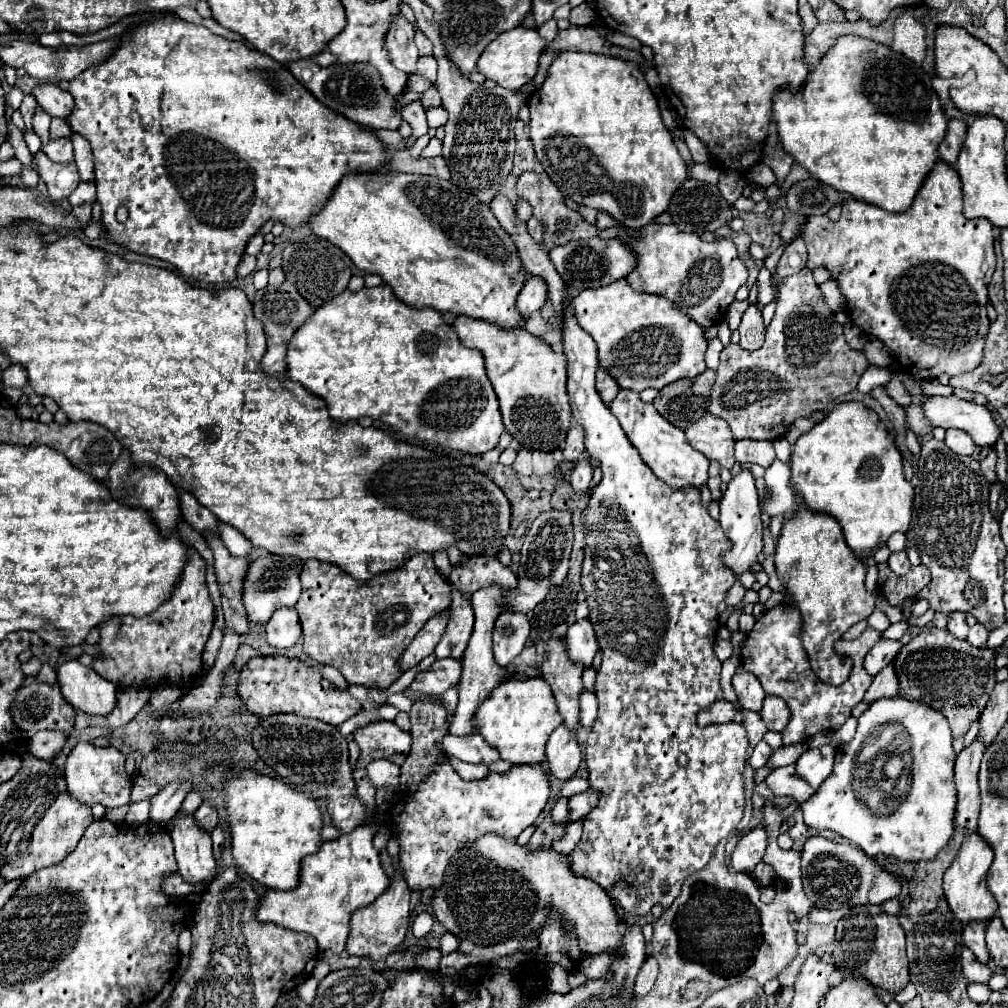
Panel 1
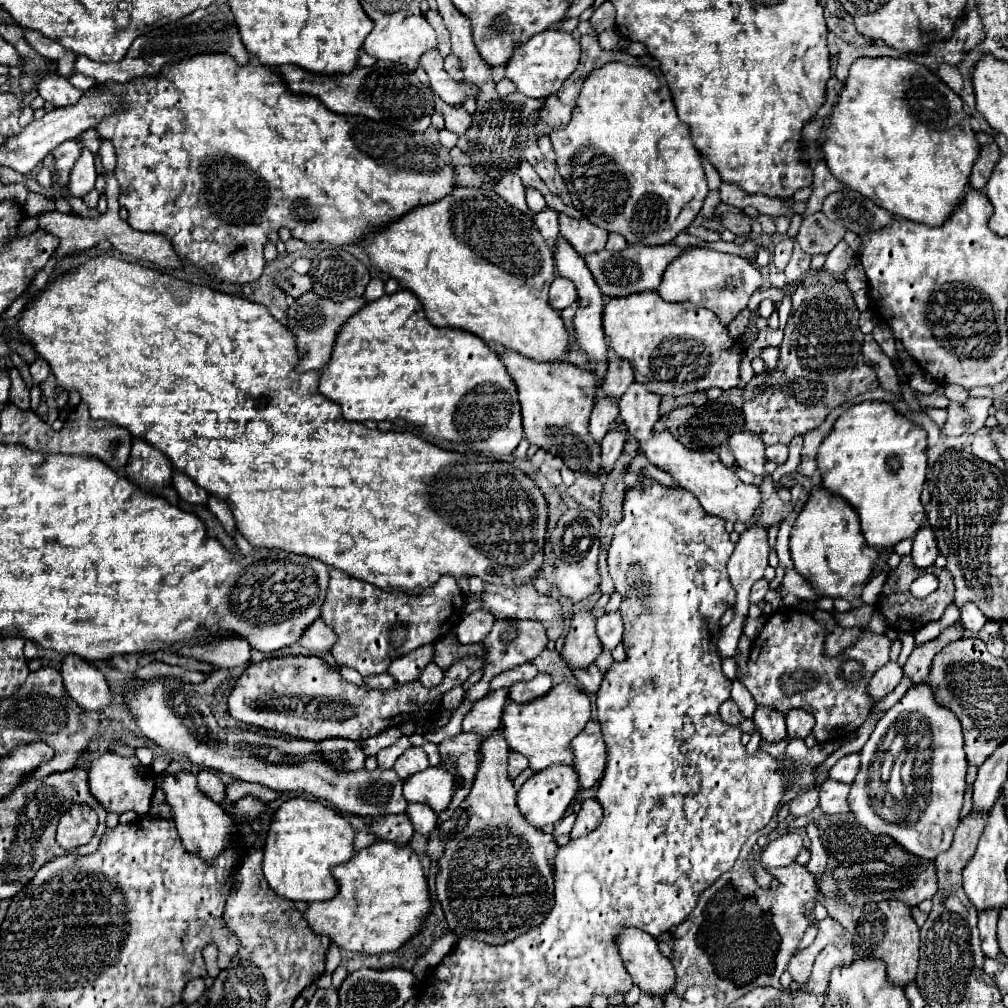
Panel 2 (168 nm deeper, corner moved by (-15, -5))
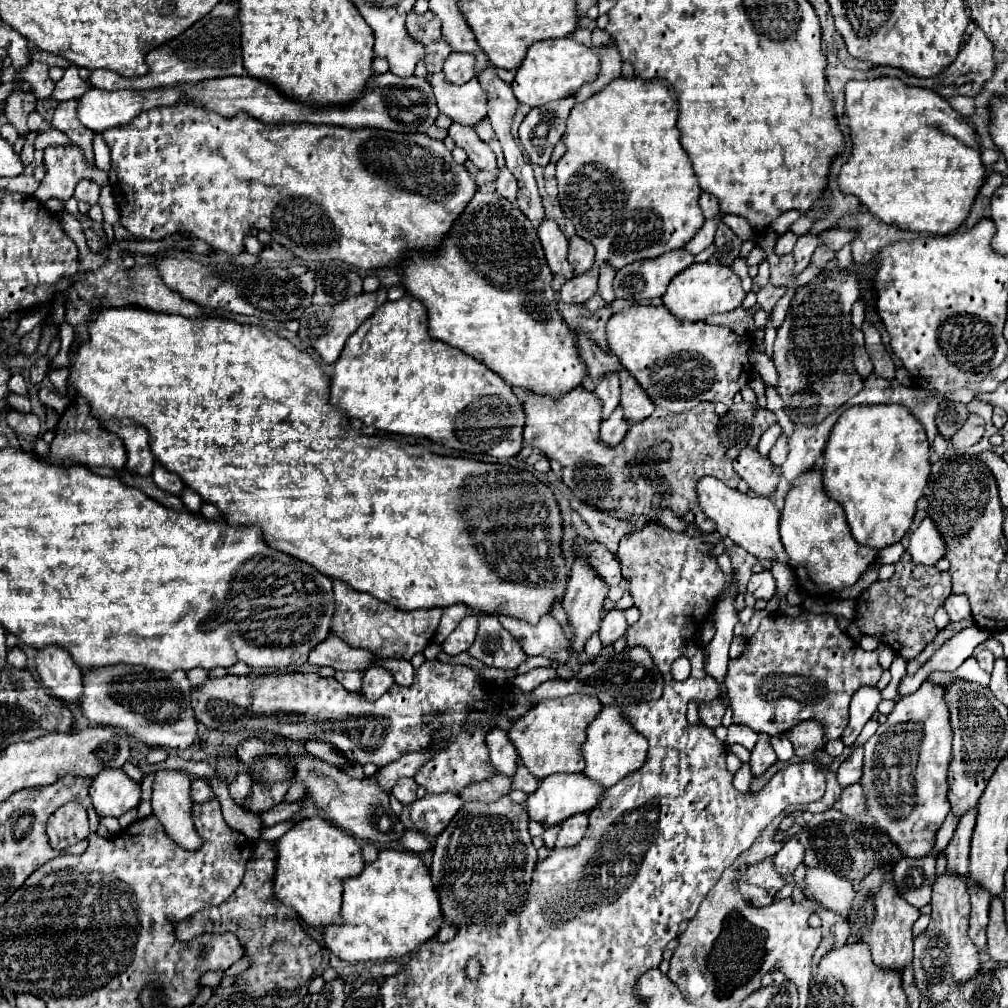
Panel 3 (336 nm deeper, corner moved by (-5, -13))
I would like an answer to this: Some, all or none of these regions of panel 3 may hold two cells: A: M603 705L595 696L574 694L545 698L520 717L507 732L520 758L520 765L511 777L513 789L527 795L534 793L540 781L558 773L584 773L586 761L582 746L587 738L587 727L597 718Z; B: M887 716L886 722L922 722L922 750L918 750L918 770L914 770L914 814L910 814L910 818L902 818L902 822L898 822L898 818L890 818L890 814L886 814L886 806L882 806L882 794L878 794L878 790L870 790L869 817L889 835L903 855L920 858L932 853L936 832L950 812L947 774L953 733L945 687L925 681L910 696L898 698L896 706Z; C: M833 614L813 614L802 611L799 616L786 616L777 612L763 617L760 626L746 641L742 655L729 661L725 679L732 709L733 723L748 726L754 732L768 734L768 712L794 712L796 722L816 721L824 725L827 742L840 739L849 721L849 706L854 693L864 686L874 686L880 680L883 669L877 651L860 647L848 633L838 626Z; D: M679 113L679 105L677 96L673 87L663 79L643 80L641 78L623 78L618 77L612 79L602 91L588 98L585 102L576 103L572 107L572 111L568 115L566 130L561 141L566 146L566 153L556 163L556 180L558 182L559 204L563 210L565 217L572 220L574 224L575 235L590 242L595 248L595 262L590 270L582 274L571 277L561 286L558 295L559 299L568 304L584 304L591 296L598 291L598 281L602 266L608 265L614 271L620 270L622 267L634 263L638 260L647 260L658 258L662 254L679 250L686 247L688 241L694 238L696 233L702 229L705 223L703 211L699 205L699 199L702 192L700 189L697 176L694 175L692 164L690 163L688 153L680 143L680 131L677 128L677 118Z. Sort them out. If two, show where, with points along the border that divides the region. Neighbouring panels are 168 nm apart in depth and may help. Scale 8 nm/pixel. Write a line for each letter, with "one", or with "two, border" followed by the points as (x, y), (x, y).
A: two, border (521, 762), (530, 772), (540, 780)
B: one
C: one
D: one

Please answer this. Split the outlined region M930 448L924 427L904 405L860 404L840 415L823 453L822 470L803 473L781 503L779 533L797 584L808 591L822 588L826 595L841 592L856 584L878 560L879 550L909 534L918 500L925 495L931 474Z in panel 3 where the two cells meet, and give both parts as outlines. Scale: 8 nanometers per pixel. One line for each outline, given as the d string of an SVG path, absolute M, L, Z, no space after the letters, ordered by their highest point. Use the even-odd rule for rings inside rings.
M860 404L857 406L852 406L852 408L846 409L838 418L836 424L833 426L832 433L829 436L828 443L826 444L826 449L823 453L824 463L822 466L823 474L823 484L825 490L828 491L834 500L840 502L844 507L846 520L848 526L850 527L851 534L861 546L868 546L869 548L874 548L876 551L886 548L892 544L897 544L902 540L902 537L908 535L911 529L912 520L914 520L914 514L916 514L916 507L918 500L920 500L925 495L925 487L927 485L929 476L931 474L931 464L928 460L930 456L931 443L927 440L927 434L924 431L924 427L915 414L909 410L909 408L904 407L900 404Z
M809 469L793 482L781 503L779 533L784 550L789 557L789 567L796 575L797 584L808 591L811 591L810 588L822 588L822 592L827 592L826 595L841 592L842 589L856 584L869 567L878 560L879 551L868 546L861 546L854 540L846 520L844 507L828 495L823 484L821 470Z

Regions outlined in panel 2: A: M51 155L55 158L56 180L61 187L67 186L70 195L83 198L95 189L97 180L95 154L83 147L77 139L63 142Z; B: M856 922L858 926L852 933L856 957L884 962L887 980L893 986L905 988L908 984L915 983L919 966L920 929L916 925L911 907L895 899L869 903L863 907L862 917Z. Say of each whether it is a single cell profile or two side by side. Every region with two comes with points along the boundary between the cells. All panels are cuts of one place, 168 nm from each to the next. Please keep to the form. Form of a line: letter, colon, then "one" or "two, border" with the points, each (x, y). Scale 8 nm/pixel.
A: two, border (83, 147), (70, 168), (66, 182), (67, 185)
B: one

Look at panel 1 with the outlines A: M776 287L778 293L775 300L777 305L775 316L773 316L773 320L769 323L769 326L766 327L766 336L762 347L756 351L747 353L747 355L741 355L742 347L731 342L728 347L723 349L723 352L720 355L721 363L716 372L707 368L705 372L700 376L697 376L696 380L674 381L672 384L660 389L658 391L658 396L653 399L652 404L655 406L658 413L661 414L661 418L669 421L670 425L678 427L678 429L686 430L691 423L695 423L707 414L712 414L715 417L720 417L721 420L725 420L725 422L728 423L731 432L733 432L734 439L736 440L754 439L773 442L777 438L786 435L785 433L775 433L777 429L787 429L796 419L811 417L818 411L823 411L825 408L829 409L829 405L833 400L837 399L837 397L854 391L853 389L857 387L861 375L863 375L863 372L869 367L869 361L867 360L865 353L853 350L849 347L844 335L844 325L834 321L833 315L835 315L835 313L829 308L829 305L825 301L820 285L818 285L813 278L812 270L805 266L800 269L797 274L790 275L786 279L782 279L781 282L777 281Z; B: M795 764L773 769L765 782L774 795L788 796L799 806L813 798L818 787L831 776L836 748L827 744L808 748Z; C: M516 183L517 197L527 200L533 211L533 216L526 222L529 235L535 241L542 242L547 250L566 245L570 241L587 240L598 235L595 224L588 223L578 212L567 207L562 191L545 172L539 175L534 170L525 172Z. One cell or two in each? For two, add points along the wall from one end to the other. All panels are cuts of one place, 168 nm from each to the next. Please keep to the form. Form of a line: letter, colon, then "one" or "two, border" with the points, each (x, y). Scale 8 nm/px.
A: two, border (716, 372), (714, 383), (711, 386), (707, 408), (708, 413)
B: two, border (794, 764), (796, 772), (816, 790)
C: two, border (533, 216), (542, 224), (542, 241)

